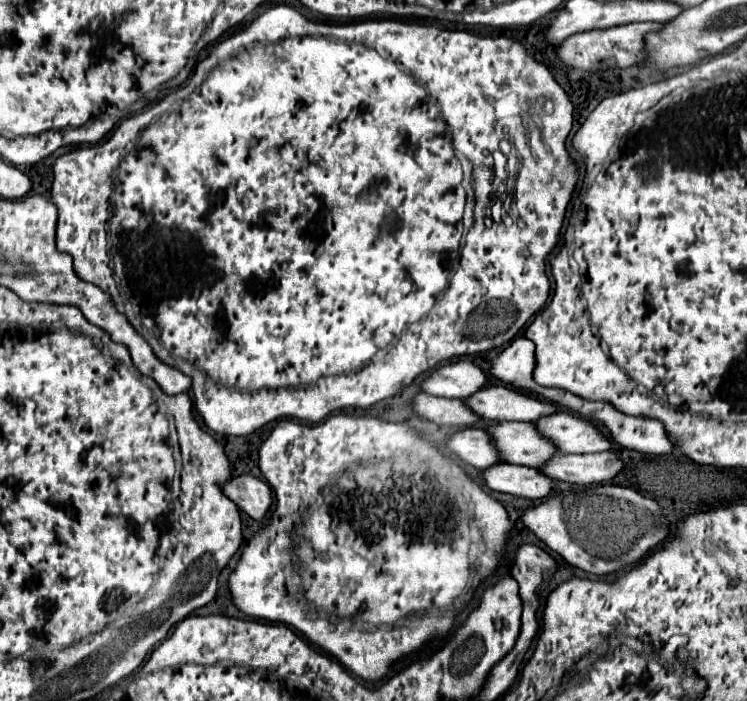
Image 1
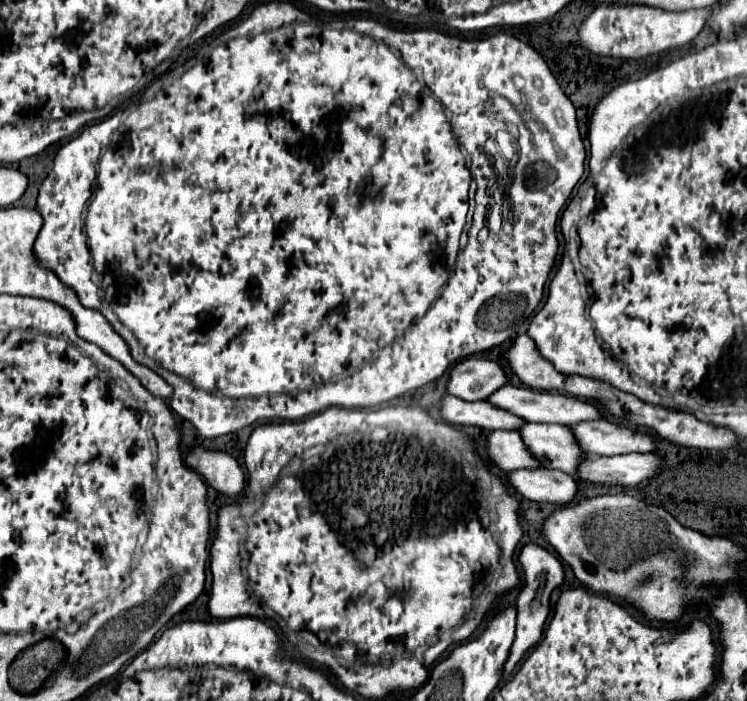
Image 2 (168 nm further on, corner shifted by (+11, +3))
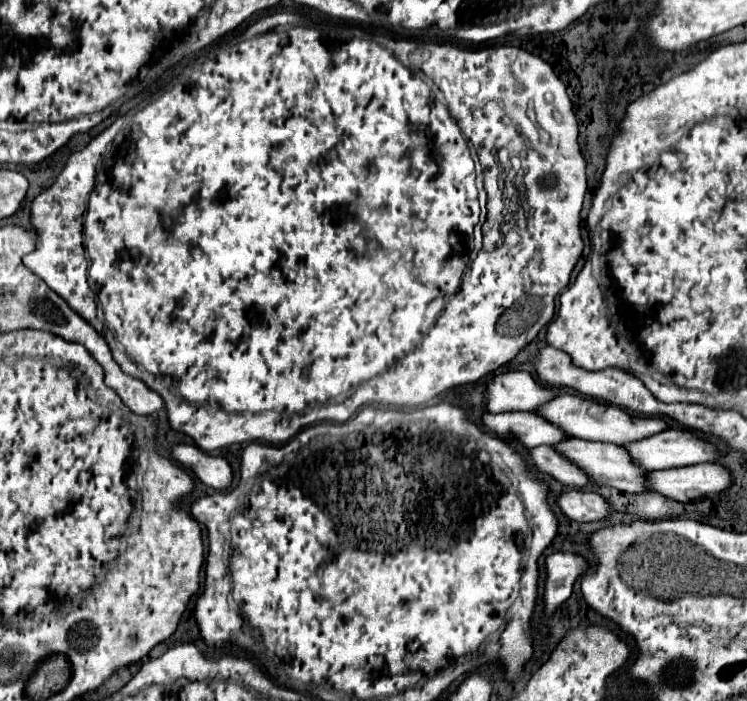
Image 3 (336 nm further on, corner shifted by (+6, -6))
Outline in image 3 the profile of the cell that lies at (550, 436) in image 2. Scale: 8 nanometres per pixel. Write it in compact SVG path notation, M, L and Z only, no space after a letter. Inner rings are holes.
M568 437L552 447L556 453L564 455L570 463L574 463L578 469L582 469L590 477L592 485L608 485L608 487L616 487L626 493L642 493L644 491L644 473L646 471L642 467L636 467L634 463L630 463L628 453L618 445L594 443L594 441L586 441L586 439Z

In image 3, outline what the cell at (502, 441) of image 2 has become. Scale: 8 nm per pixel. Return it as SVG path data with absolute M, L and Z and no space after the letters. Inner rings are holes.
M540 445L528 451L534 469L540 475L550 475L552 479L560 481L562 485L572 485L572 487L586 487L590 485L590 481L586 481L586 477L582 477L582 473L578 473L578 469L574 469L566 457L558 457L552 447Z

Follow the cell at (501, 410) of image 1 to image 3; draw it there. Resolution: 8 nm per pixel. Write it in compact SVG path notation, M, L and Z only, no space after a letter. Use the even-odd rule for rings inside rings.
M568 393L546 401L544 405L536 407L534 413L544 417L546 421L554 423L558 429L568 433L570 437L580 437L580 439L588 439L588 441L606 441L606 443L616 443L616 445L638 441L646 435L654 435L658 431L666 429L666 423L662 419L636 417L636 415L630 415L628 411L618 409L614 405L604 405L598 401L584 399L580 395L568 395Z

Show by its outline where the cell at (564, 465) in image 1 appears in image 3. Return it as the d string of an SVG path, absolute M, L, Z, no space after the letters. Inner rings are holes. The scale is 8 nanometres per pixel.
M698 463L688 467L648 471L644 475L648 493L660 493L674 501L694 501L704 495L720 493L730 485L730 475L722 465Z

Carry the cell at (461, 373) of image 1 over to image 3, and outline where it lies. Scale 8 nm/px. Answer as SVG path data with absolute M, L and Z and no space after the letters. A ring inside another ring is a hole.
M506 371L494 375L484 393L484 407L490 413L502 411L534 411L546 399L552 399L556 393L550 387L540 385L526 371Z

